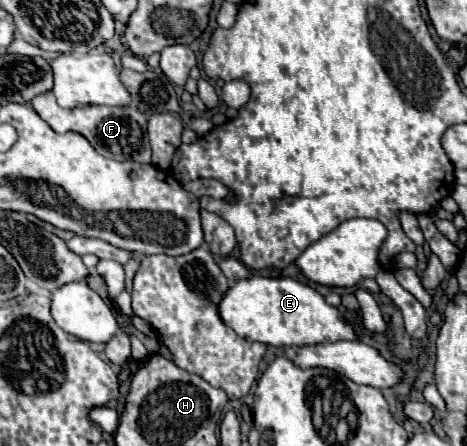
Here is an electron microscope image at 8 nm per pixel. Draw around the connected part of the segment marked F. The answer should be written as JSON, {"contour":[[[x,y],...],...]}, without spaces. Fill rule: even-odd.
{"contour":[[[52,91],[42,93],[34,97],[32,101],[36,113],[56,131],[56,133],[80,133],[84,135],[92,147],[116,161],[138,161],[138,163],[150,163],[150,143],[148,143],[148,133],[146,133],[146,115],[132,107],[104,107],[104,105],[92,105],[88,109],[64,109],[56,103],[56,97]]]}

